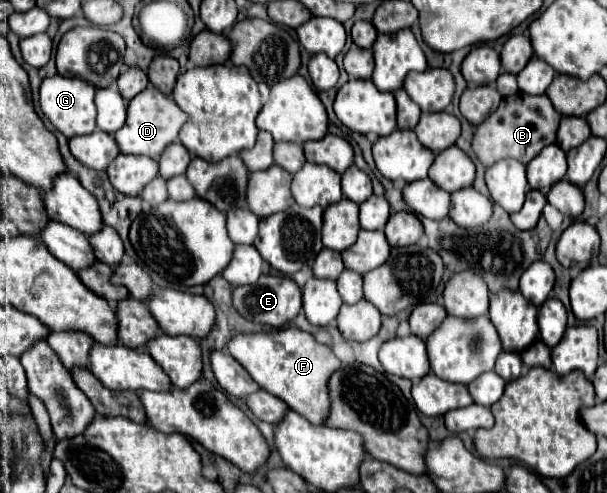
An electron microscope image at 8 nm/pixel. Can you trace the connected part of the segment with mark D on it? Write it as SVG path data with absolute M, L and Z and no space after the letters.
M149 85L145 93L139 93L137 97L133 97L133 101L129 101L127 123L115 133L119 151L125 155L147 155L151 159L159 159L163 149L177 141L177 133L185 123L185 119L187 119L185 113L171 97L163 95L153 85Z

